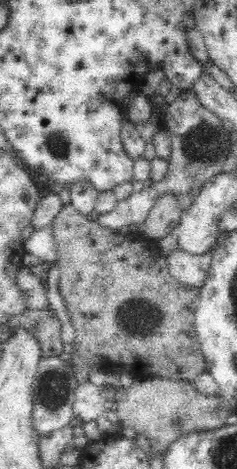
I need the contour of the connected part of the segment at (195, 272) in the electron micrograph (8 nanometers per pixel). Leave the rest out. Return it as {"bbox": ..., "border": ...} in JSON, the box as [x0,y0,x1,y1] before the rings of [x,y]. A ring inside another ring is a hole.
{"bbox":[165,245,211,289],"border":[[[177,245],[165,259],[169,266],[169,273],[175,281],[187,287],[200,289],[211,267],[211,255],[211,250],[201,255],[191,255],[181,251]]]}

